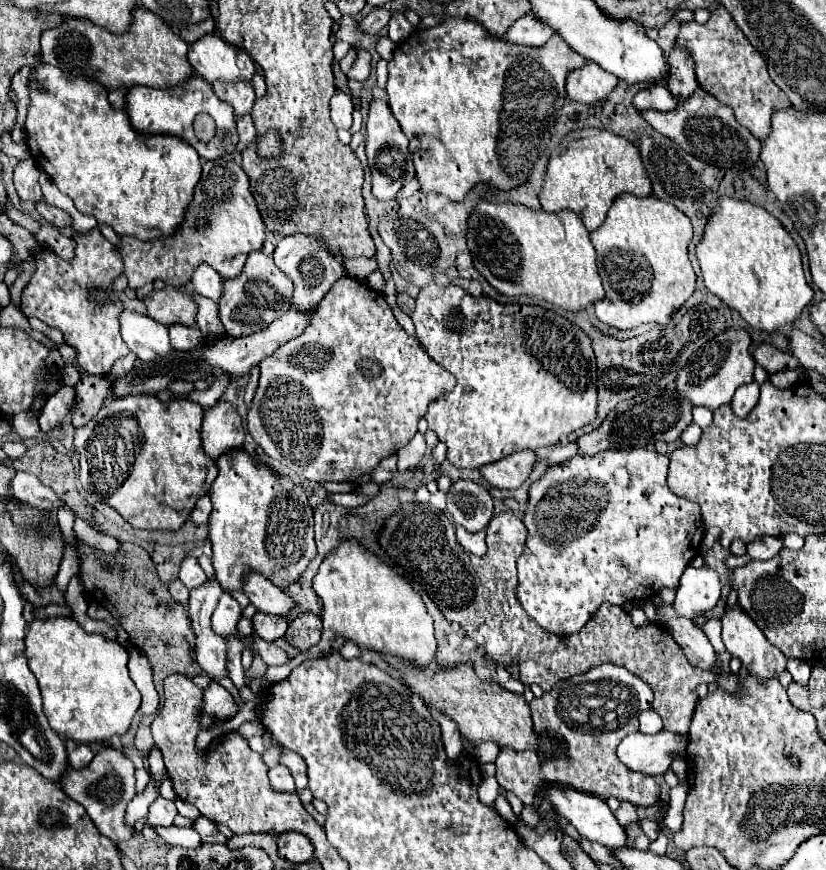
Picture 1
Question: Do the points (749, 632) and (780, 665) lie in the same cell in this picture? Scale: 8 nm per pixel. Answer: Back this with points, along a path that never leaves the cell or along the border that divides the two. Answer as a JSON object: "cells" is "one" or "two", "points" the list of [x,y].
{"cells":"one","points":[[780,658]]}

